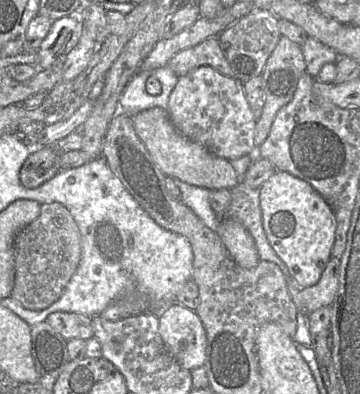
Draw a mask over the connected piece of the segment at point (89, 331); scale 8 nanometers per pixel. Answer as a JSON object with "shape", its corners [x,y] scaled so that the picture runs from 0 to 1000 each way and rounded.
{"shape":[[[158,789],[142,794],[125,817],[133,817],[183,863],[228,858],[242,865],[261,855],[256,805],[233,797]]]}

